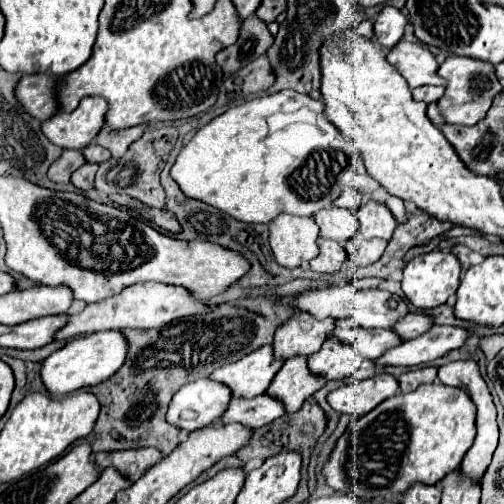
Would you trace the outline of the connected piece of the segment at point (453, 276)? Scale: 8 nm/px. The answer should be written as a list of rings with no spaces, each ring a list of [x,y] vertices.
[[[436,250],[436,252],[430,252],[430,254],[416,256],[406,264],[404,276],[402,276],[402,292],[404,292],[406,300],[410,304],[414,304],[416,308],[432,310],[440,304],[446,304],[446,300],[456,294],[458,282],[460,282],[460,262],[458,262],[458,258],[454,258],[454,254],[450,254],[450,252]]]

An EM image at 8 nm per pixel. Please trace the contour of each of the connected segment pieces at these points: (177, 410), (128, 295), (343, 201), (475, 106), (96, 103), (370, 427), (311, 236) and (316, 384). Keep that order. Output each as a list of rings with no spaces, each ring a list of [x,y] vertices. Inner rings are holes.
[[[200,378],[184,384],[174,394],[166,420],[180,430],[194,432],[214,424],[216,418],[224,414],[224,406],[228,406],[228,402],[226,386],[220,386],[220,382],[212,382],[210,378]]]
[[[138,282],[124,288],[112,298],[104,298],[94,304],[86,304],[80,314],[68,316],[68,322],[56,332],[54,340],[66,340],[82,334],[92,334],[100,330],[122,330],[122,328],[160,328],[176,318],[186,318],[194,314],[206,314],[212,308],[204,306],[202,300],[192,298],[180,286],[170,286],[162,282]]]
[[[348,190],[348,192],[344,192],[344,194],[334,202],[334,206],[346,208],[346,210],[350,210],[350,212],[356,212],[356,210],[360,208],[360,202],[362,202],[362,194],[356,192],[356,190]]]
[[[448,56],[444,64],[440,66],[438,74],[448,82],[444,98],[438,102],[440,112],[444,114],[446,122],[450,124],[462,124],[462,126],[474,126],[476,122],[484,120],[486,112],[492,106],[494,96],[502,90],[494,66],[490,62],[482,62],[470,56]]]
[[[88,96],[74,112],[58,112],[42,122],[44,136],[60,148],[86,148],[104,126],[108,102],[100,96]]]
[[[440,382],[422,384],[410,394],[396,394],[384,400],[376,410],[368,412],[364,418],[356,418],[350,422],[346,432],[338,438],[332,454],[322,466],[322,476],[326,484],[336,490],[352,496],[354,500],[382,500],[386,494],[402,496],[414,484],[436,484],[448,472],[456,470],[474,442],[476,436],[476,410],[472,410],[472,402],[468,402],[468,394],[464,390],[448,388]]]
[[[280,214],[270,224],[270,248],[280,266],[298,268],[318,256],[318,226],[312,218]]]
[[[290,358],[282,364],[278,374],[272,378],[266,394],[280,400],[284,404],[286,414],[300,410],[302,402],[320,390],[326,382],[310,374],[306,368],[306,358]]]

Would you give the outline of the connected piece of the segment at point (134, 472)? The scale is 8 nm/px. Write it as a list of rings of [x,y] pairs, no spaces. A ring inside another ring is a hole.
[[[138,448],[138,450],[116,450],[116,452],[100,452],[96,454],[96,464],[100,470],[114,466],[128,480],[136,482],[150,466],[162,460],[160,450],[156,448]]]

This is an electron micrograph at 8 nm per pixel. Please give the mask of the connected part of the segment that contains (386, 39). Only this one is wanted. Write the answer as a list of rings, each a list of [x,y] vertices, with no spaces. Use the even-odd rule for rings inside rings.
[[[386,6],[374,20],[374,38],[386,50],[396,46],[404,36],[406,18],[394,6]]]

